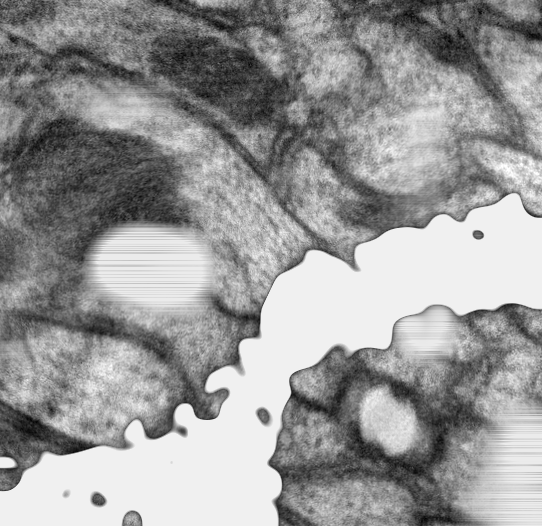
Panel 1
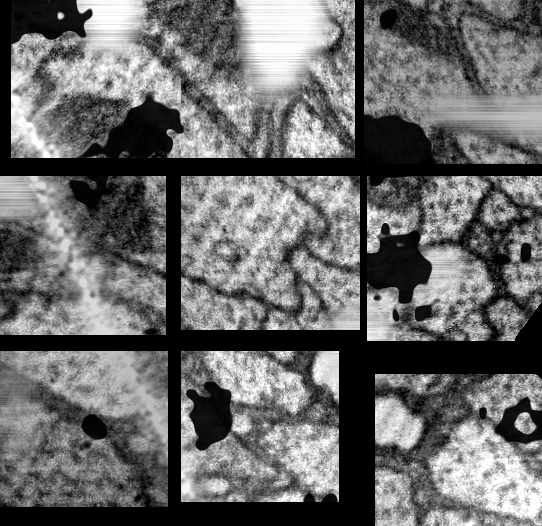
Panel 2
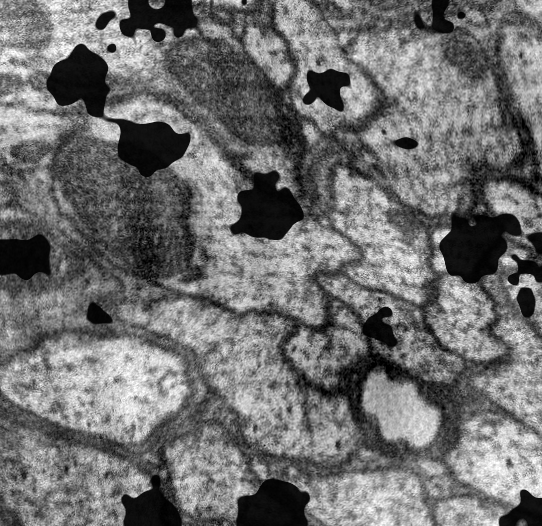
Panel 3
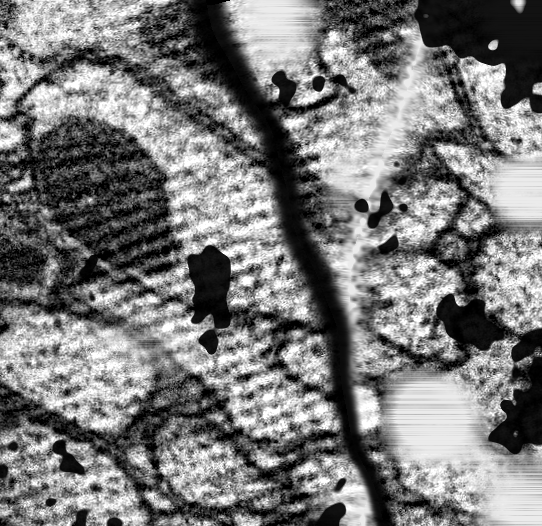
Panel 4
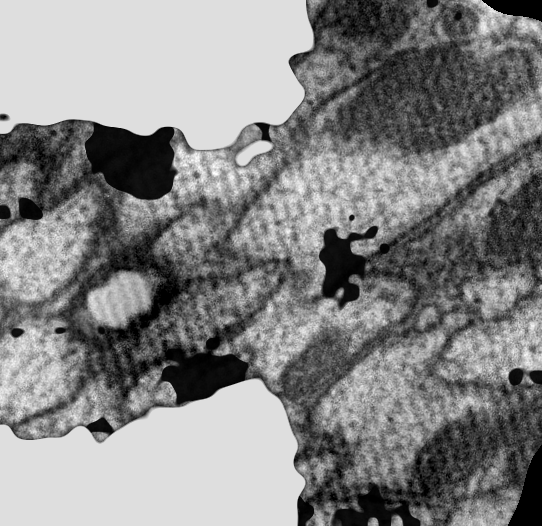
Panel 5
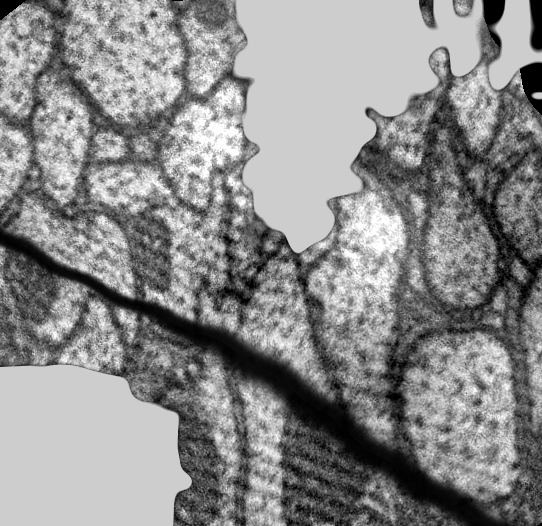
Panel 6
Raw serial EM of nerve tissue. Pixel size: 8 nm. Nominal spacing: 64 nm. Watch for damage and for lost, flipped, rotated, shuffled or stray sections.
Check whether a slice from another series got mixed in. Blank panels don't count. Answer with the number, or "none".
none

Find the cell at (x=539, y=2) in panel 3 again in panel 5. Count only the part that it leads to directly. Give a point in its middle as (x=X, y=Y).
(x=483, y=519)

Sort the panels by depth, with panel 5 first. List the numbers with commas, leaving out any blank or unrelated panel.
5, 6, 4, 2, 1, 3

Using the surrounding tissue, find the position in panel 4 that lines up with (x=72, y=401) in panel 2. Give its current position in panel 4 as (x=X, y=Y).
(x=79, y=421)

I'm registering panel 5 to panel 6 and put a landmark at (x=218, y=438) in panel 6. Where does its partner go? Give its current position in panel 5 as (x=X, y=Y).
(x=480, y=212)

